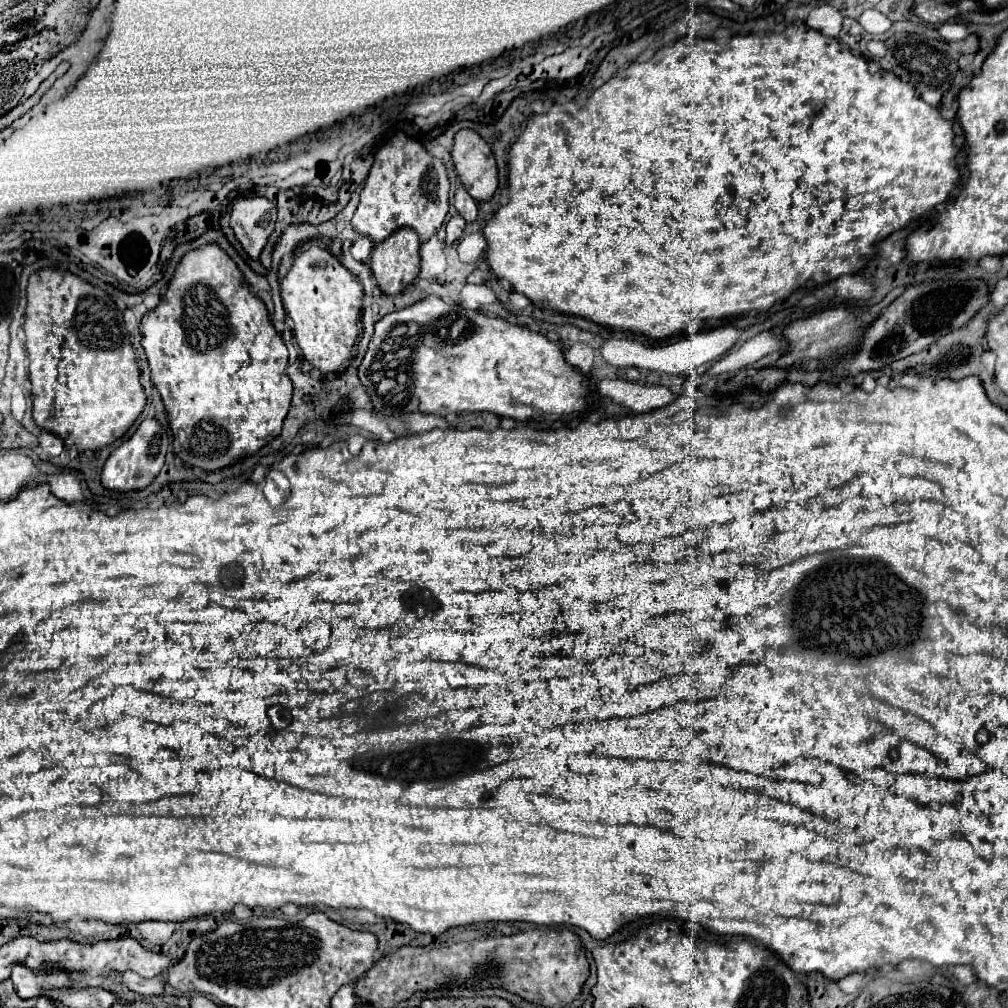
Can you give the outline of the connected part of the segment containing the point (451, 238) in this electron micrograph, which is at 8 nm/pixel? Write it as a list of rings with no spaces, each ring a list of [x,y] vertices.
[[[459,214],[451,216],[451,218],[447,220],[447,224],[445,224],[445,232],[447,232],[447,236],[445,236],[445,244],[449,244],[449,246],[455,244],[455,242],[461,238],[463,228],[465,228],[465,220],[463,220]]]

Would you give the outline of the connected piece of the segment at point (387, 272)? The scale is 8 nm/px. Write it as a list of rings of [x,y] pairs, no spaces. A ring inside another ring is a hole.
[[[401,228],[373,248],[369,266],[383,294],[399,294],[417,278],[421,268],[419,244],[413,230]]]

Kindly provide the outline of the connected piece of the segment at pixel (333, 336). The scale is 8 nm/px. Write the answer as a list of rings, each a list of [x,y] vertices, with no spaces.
[[[311,246],[305,252],[295,252],[293,266],[279,282],[279,288],[303,358],[323,374],[341,372],[347,368],[355,352],[355,340],[359,336],[363,298],[361,282],[327,250]]]

